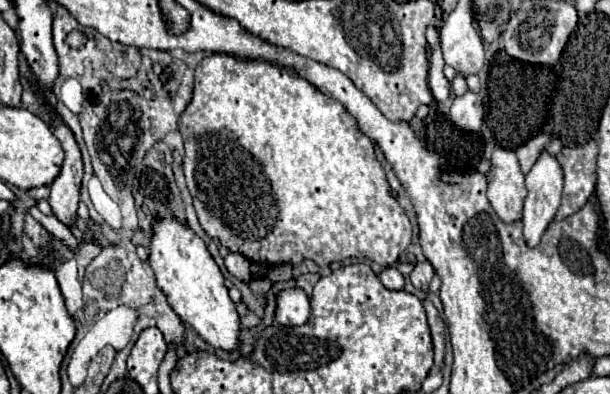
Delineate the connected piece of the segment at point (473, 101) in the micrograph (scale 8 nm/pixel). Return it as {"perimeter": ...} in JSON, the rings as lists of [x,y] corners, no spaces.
{"perimeter":[[[466,92],[460,98],[454,98],[450,108],[450,120],[464,132],[478,132],[482,124],[482,98],[474,92]]]}

